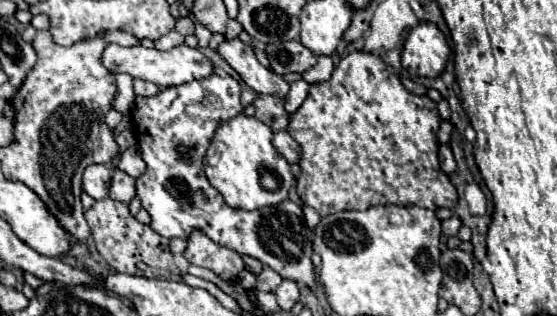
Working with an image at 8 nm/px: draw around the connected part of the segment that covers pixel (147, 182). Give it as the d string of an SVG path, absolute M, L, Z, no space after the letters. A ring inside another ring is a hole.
M212 74L212 78L164 88L156 96L136 96L130 116L134 126L146 126L136 134L136 144L146 162L144 174L136 178L142 208L150 214L150 226L160 236L184 238L184 234L190 234L192 230L202 230L210 240L274 268L282 278L316 288L316 270L310 260L312 232L304 222L302 208L286 200L254 212L238 210L228 206L222 194L212 188L204 176L204 156L214 132L222 122L232 120L240 112L240 84L232 76ZM180 144L194 148L190 162L178 158L176 146Z

